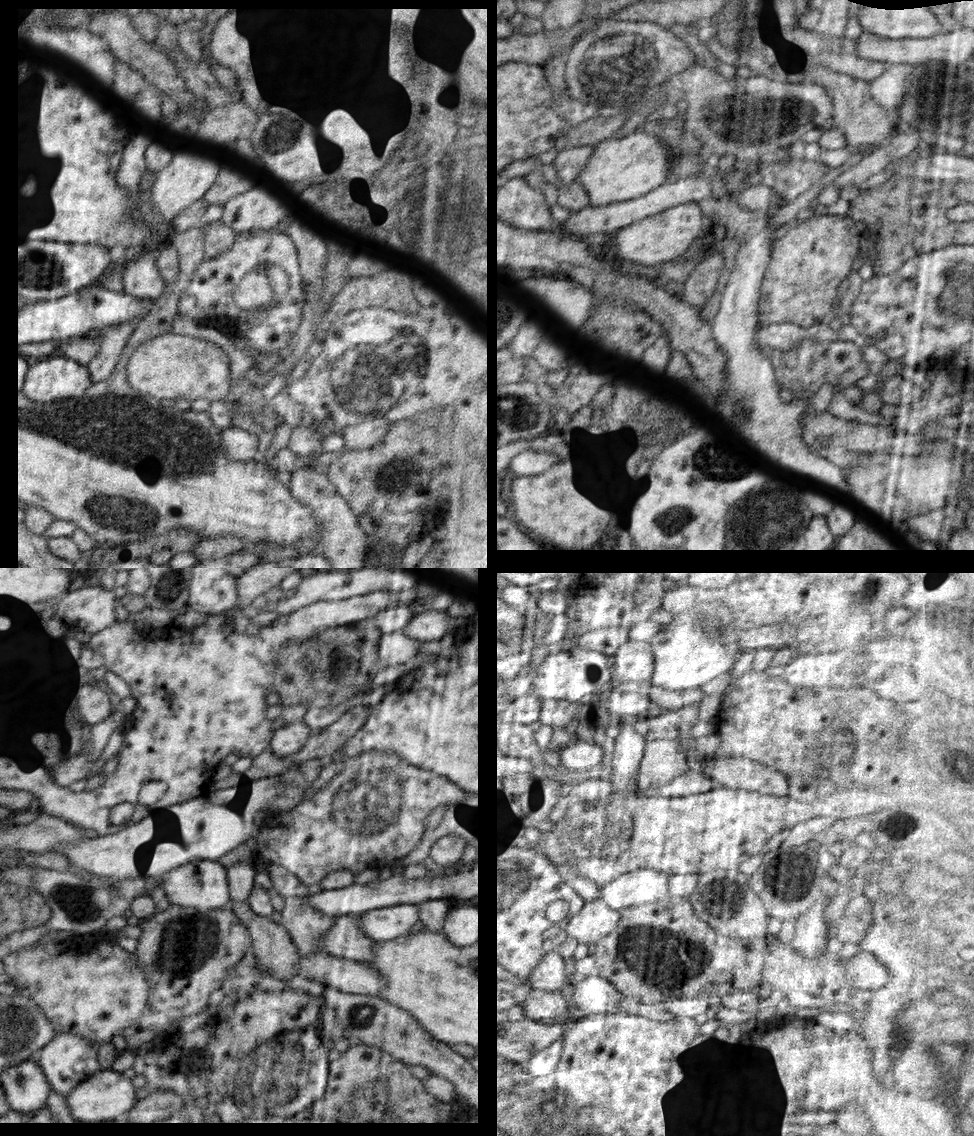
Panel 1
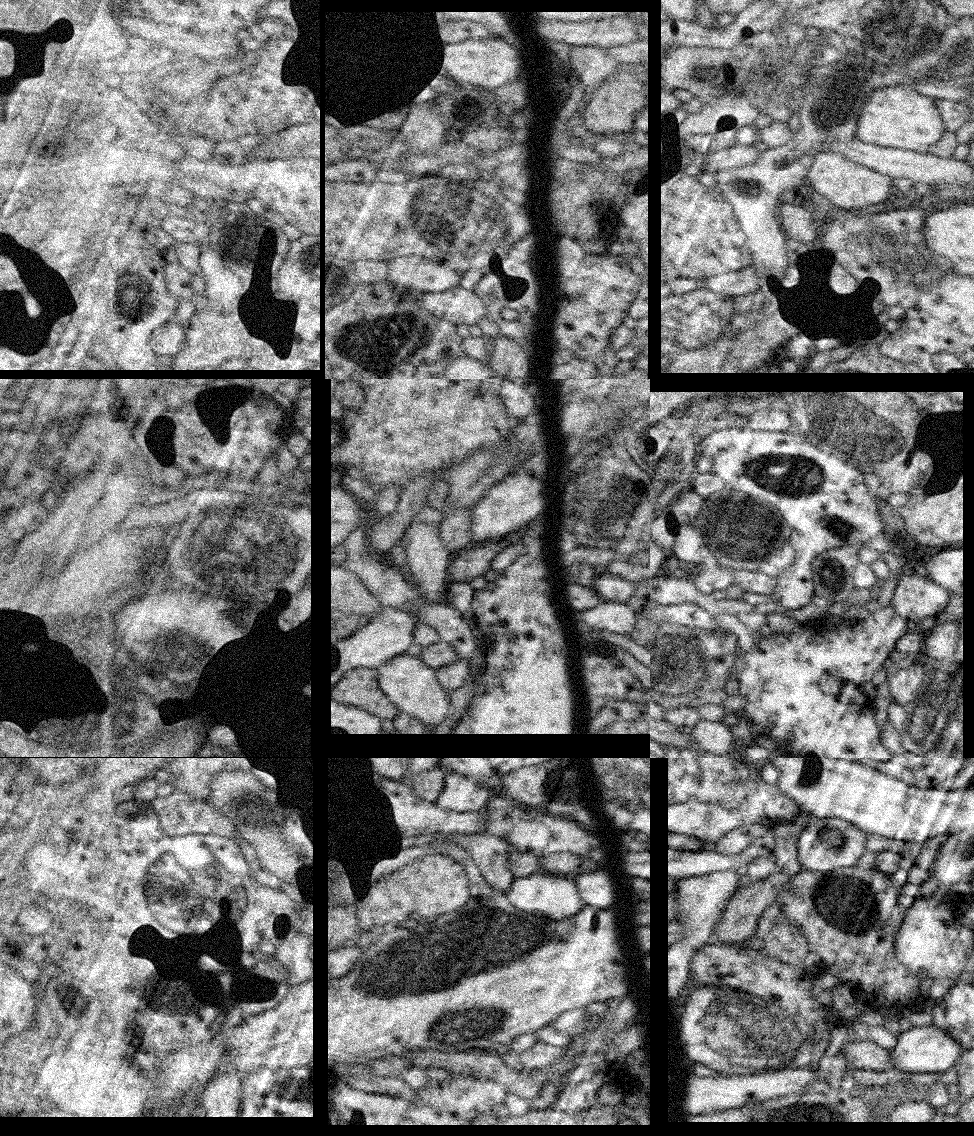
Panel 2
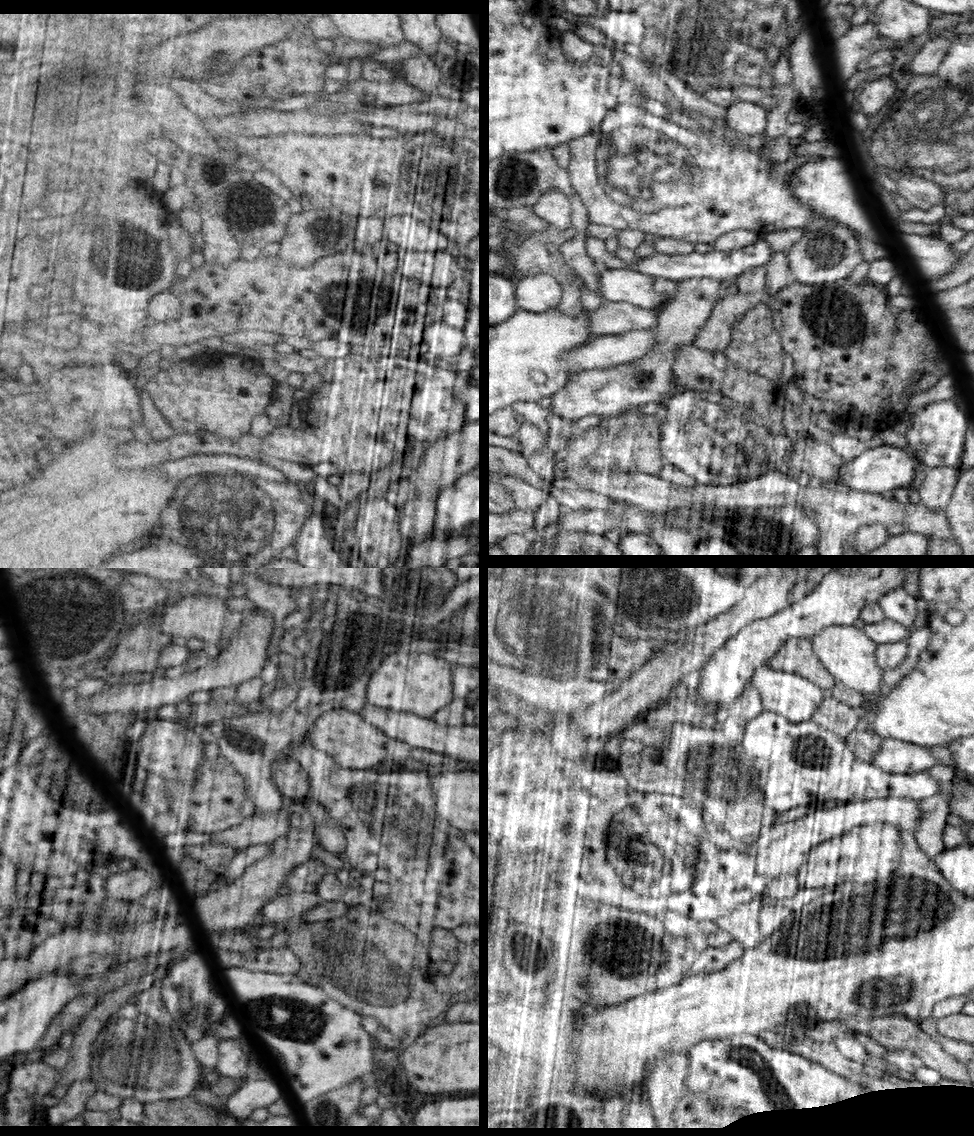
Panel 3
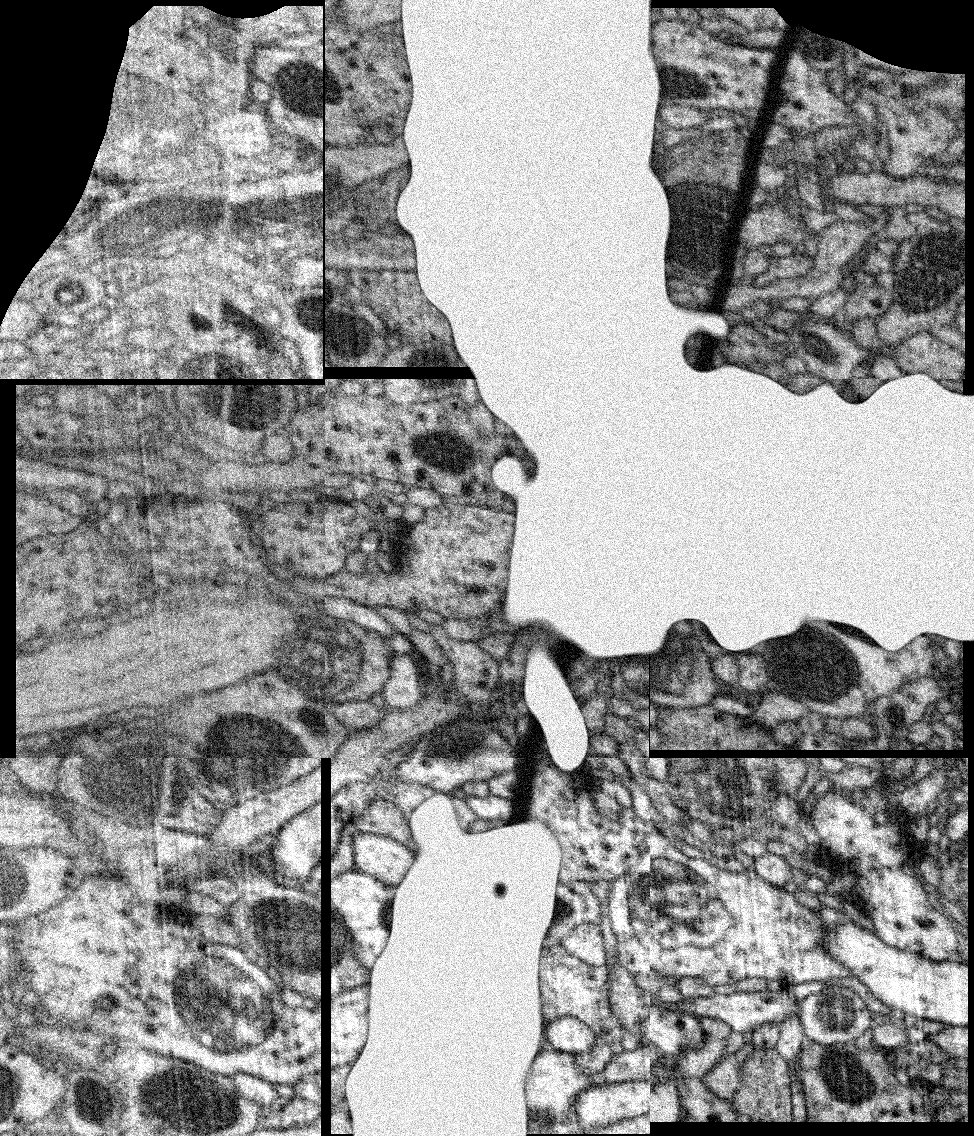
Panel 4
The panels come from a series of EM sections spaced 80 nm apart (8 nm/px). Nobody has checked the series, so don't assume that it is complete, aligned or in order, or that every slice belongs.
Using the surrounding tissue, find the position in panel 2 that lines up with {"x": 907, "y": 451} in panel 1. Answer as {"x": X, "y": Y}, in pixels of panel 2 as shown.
{"x": 580, "y": 389}

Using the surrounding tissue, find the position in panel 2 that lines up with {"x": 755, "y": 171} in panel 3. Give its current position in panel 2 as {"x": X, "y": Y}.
{"x": 757, "y": 767}

